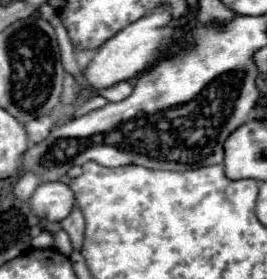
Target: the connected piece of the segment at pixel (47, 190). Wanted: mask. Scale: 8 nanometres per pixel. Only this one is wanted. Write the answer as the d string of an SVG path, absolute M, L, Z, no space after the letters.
M51 181L35 189L29 205L39 219L63 221L75 207L75 195L65 183Z

